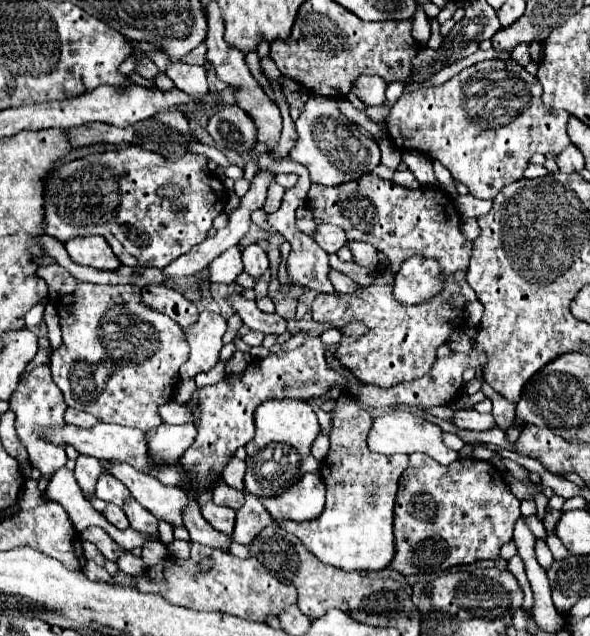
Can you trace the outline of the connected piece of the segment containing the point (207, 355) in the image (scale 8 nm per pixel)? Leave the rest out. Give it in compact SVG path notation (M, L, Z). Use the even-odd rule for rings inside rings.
M203 311L199 321L187 333L187 343L191 347L191 355L187 363L181 367L181 379L193 379L197 373L209 371L219 361L219 351L223 347L223 333L227 329L227 321L211 311Z

